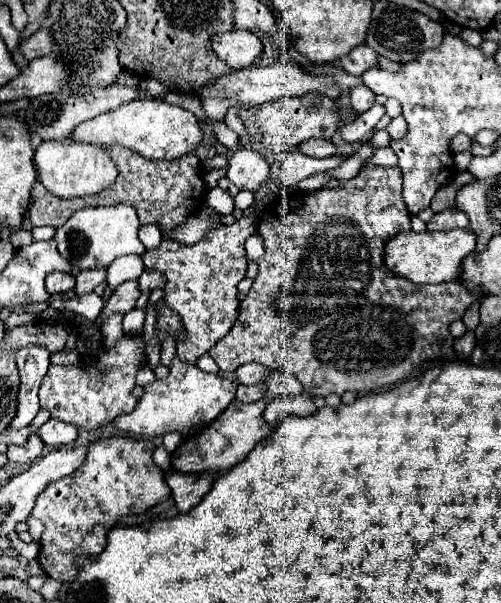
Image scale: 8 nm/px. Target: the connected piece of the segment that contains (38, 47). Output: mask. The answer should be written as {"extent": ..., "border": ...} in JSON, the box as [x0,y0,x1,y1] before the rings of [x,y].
{"extent":[20,29,54,61],"border":[[[40,29],[38,33],[34,33],[32,37],[22,41],[20,51],[28,61],[32,61],[32,59],[48,55],[52,51],[52,41],[54,41],[52,31],[50,29]]]}

